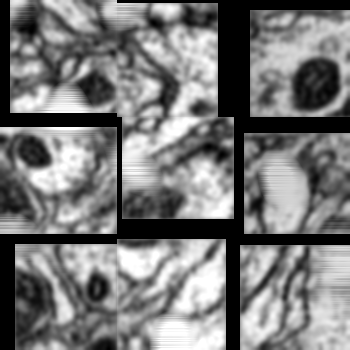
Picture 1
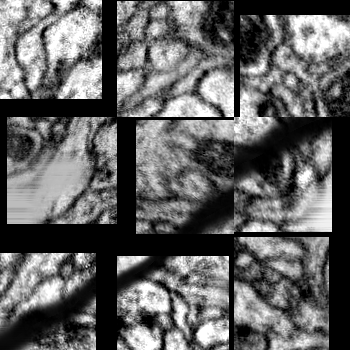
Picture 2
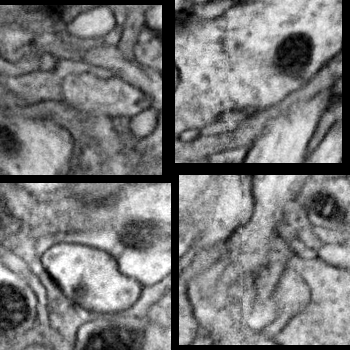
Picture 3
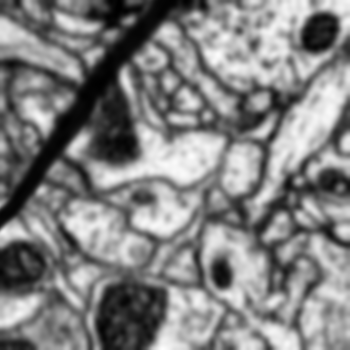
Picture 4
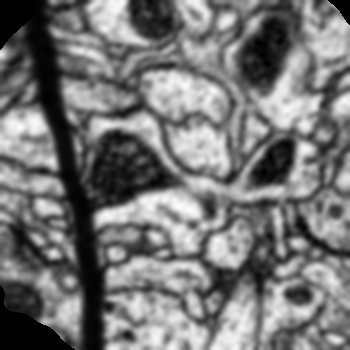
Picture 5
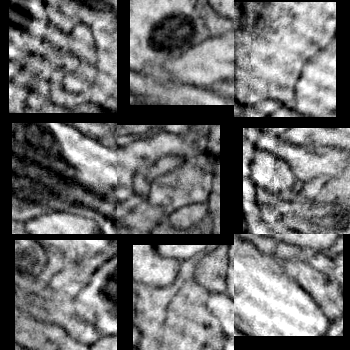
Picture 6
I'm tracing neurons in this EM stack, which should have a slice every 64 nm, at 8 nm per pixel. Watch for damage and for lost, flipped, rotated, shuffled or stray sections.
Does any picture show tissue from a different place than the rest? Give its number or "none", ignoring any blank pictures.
none

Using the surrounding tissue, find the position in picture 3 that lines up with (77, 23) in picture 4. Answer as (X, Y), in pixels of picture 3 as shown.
(13, 31)

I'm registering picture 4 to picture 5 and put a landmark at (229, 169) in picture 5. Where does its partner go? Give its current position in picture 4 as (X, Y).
(188, 213)

